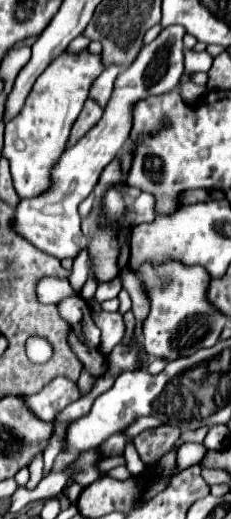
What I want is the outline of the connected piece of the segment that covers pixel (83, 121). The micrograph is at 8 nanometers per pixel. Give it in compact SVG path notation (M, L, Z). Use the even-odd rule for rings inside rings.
M87 99L87 101L85 101L85 107L83 107L83 111L81 111L81 115L77 117L77 121L75 121L75 125L73 125L71 145L73 145L73 141L79 141L79 137L83 137L83 135L99 121L101 115L103 115L103 109L99 107L99 103L93 101L93 99Z

